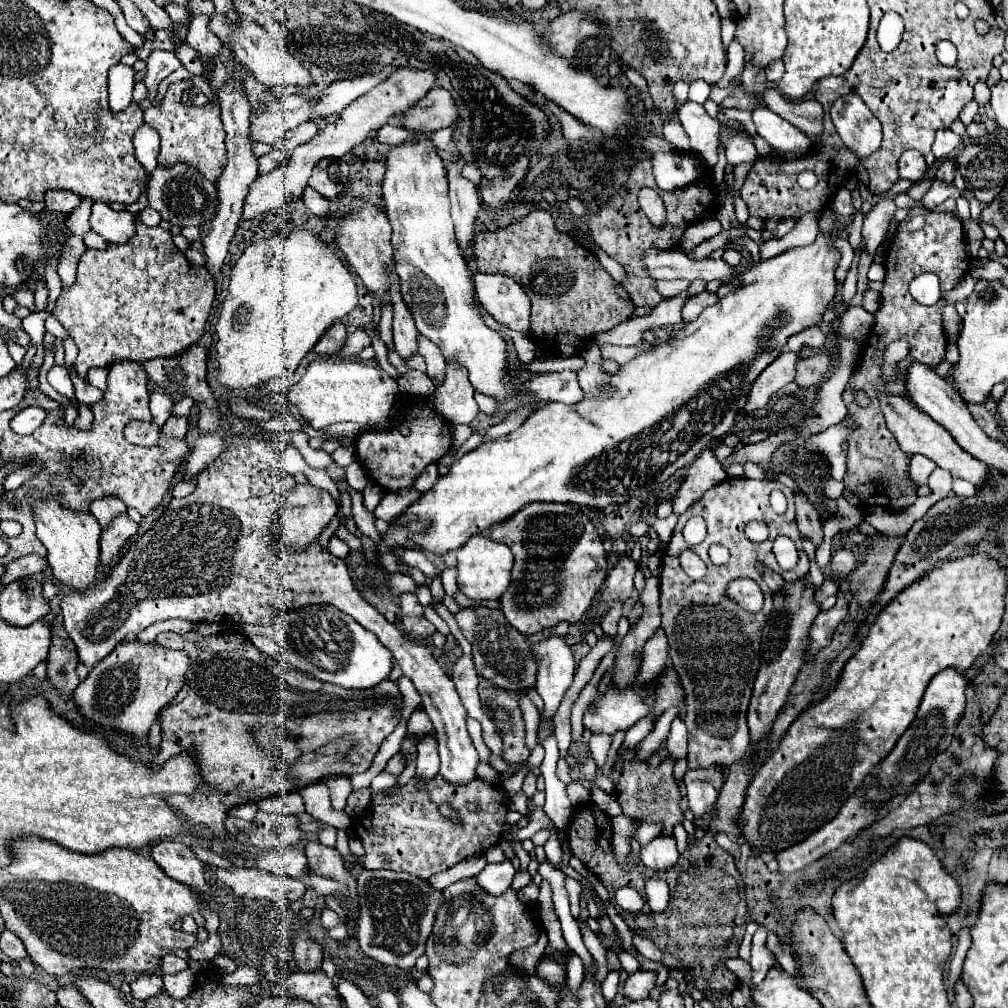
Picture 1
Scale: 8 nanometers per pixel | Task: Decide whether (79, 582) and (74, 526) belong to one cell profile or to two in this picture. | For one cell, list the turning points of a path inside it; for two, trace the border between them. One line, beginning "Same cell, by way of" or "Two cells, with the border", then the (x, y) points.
Same cell, by way of (77, 581)

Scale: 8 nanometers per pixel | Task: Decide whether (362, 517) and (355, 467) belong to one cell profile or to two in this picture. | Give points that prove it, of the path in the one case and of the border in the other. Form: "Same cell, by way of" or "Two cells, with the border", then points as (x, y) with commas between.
Two cells, with the border (344, 478), (346, 479), (346, 482), (348, 482), (348, 484), (355, 491), (360, 491), (362, 493)

